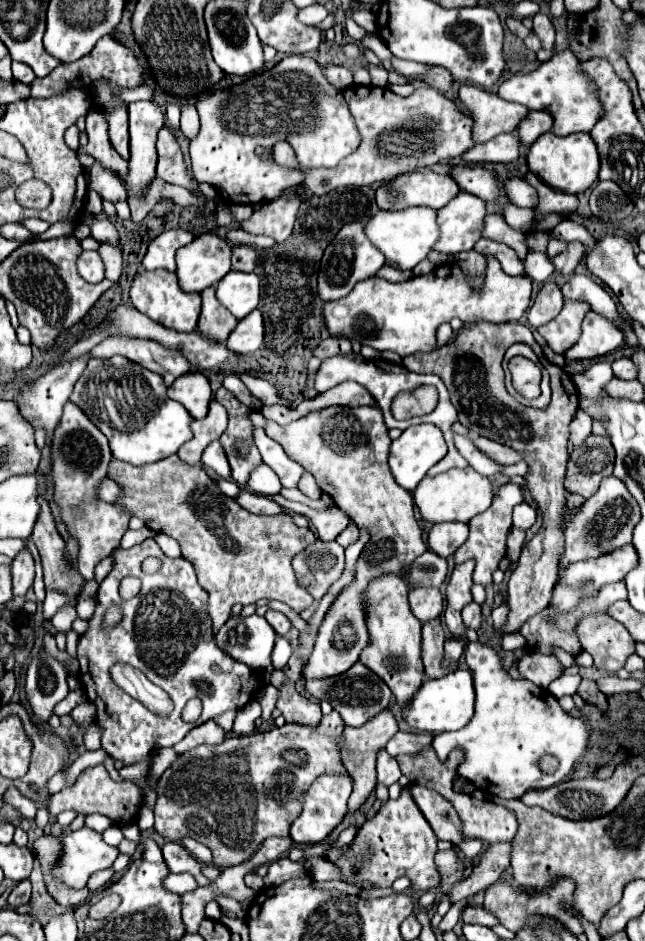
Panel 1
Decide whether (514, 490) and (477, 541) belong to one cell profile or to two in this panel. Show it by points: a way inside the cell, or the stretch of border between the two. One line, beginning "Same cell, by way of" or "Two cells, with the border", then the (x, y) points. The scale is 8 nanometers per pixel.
Same cell, by way of (483, 539)

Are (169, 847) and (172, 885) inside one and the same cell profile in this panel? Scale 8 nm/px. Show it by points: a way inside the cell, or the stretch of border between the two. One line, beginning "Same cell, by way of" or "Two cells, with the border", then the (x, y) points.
Two cells, with the border (169, 872), (189, 872), (196, 880), (197, 887)

